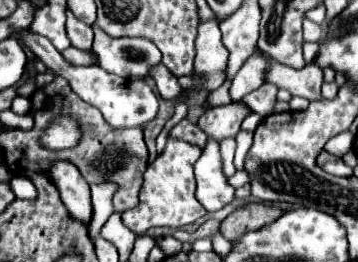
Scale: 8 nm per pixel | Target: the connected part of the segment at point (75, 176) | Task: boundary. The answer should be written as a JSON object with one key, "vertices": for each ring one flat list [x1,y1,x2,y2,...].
{"vertices":[[55,161,51,163,49,177,59,189,61,199,71,211,71,215,83,223,89,223,91,221,91,193,79,169,69,161]]}

